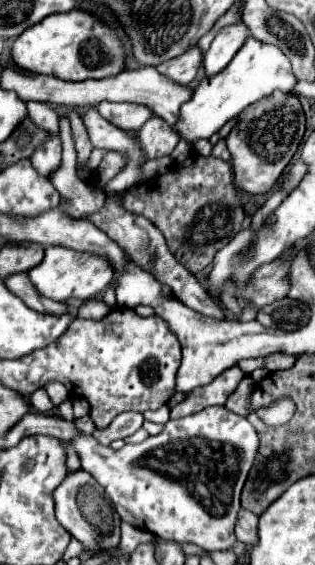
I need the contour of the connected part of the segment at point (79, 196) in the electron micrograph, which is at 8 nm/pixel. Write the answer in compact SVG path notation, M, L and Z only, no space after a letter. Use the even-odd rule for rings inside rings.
M61 117L59 127L63 143L63 163L61 169L51 177L51 183L55 183L55 189L61 195L61 211L67 213L67 217L87 219L103 207L107 195L103 193L103 189L81 181L75 173L75 149L71 139L69 117Z

